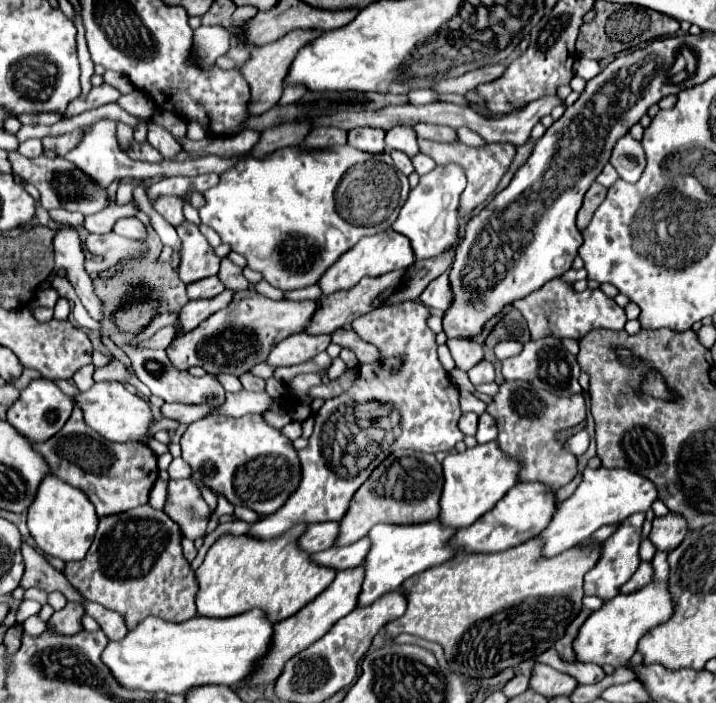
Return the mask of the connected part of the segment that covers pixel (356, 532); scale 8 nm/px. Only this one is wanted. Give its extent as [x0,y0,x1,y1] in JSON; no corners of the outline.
[336,449,444,545]

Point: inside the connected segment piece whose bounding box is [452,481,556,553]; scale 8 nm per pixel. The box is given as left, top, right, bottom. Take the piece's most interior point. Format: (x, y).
(525, 511)

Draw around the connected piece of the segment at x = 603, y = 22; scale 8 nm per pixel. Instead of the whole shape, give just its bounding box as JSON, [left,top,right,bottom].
[576,1,680,61]

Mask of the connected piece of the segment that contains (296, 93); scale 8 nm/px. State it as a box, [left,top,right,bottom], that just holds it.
[280,83,306,105]

